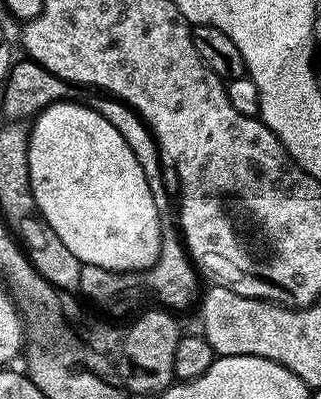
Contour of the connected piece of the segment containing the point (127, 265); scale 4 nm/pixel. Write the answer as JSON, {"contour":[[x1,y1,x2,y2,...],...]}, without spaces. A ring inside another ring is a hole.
{"contour":[[67,100,49,105,48,108,40,110,35,118,35,121,37,120,36,126,31,126,28,135,28,174,30,175,30,187,34,195,36,209,44,220,50,223,54,235,58,235,58,239,62,239,66,251,70,251,70,255,81,265,94,264,111,272,148,269,157,264,160,255,160,213,158,207,155,206,150,183,146,183,146,175,142,171,138,159,134,159,134,151,130,151,126,139,122,139,122,135,118,135,118,130,95,108,83,109,80,105,72,104,71,100]]}

